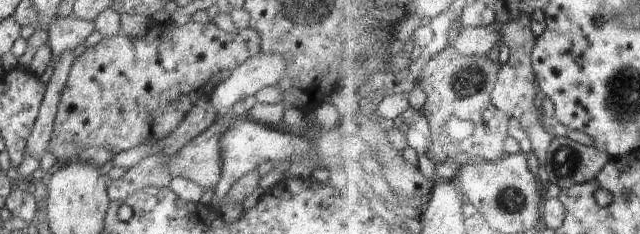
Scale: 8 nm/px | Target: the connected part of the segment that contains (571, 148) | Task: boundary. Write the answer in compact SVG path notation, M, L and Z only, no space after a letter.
M569 137L554 138L546 163L550 177L549 183L558 185L563 191L578 184L593 182L612 161L613 158L597 146L586 146Z

